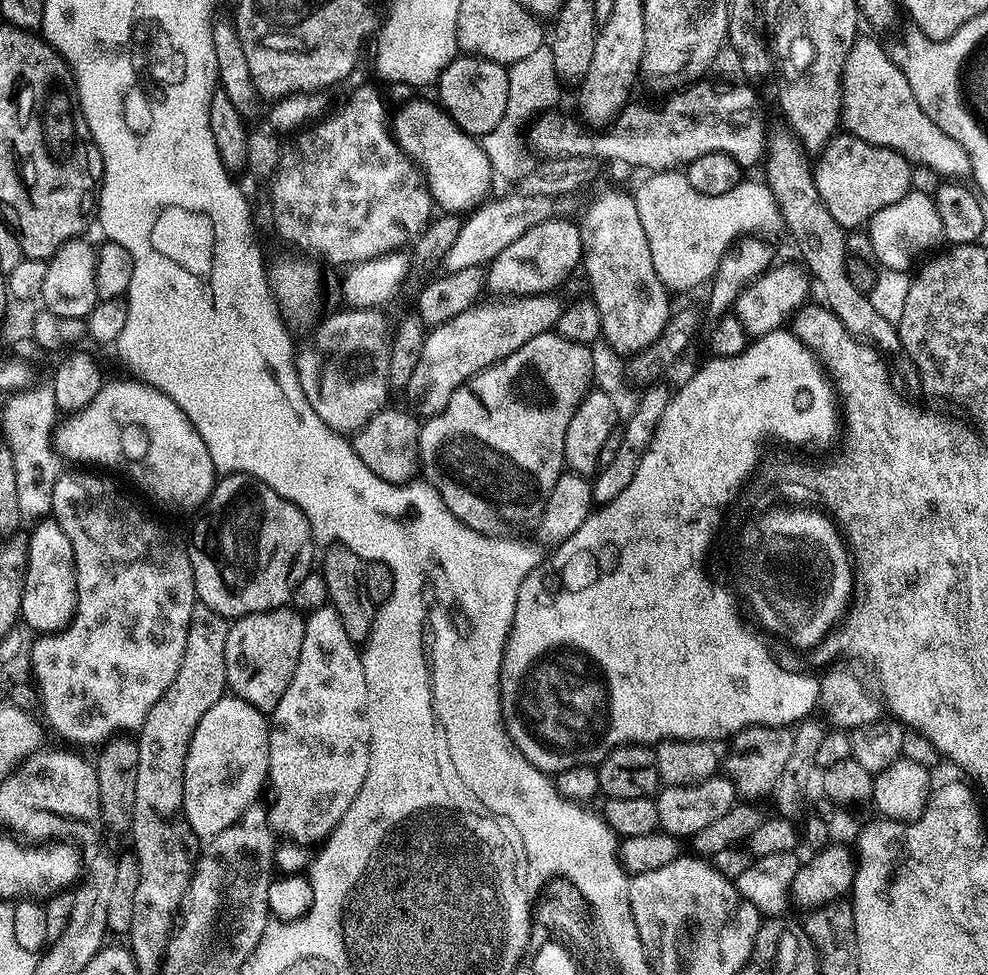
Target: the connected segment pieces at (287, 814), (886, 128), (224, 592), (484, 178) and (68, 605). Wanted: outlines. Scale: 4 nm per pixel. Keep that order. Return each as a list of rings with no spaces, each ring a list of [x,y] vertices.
[[[325,606],[307,613],[302,654],[282,702],[270,714],[268,730],[268,825],[277,837],[285,836],[293,845],[319,845],[327,840],[366,782],[370,726],[361,655],[346,635],[338,610]]]
[[[857,39],[850,50],[844,67],[844,107],[842,120],[847,131],[874,146],[882,146],[902,154],[908,163],[929,168],[941,178],[971,177],[970,158],[946,130],[938,127],[918,106],[906,74],[891,58],[891,55],[876,40]]]
[[[233,472],[217,479],[215,488],[208,495],[206,508],[212,512],[206,513],[193,526],[192,544],[190,540],[188,548],[197,601],[225,618],[239,618],[285,607],[292,599],[294,586],[298,586],[304,575],[314,568],[312,531],[300,507],[270,490],[270,486],[258,478]]]
[[[433,104],[412,108],[397,120],[395,117],[394,135],[430,177],[434,185],[435,203],[439,207],[441,204],[445,213],[464,214],[489,197],[488,191],[494,181],[490,158],[486,158],[483,147],[467,132],[463,132],[447,112]]]
[[[51,518],[33,523],[28,535],[27,568],[21,592],[20,616],[33,628],[33,633],[47,634],[67,628],[76,612],[76,567],[70,538]]]

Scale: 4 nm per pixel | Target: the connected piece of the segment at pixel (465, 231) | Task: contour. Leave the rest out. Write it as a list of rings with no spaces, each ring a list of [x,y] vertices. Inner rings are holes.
[[[513,194],[513,196],[504,196],[501,200],[489,199],[471,211],[463,221],[454,246],[451,246],[444,256],[443,271],[449,273],[471,267],[484,268],[491,264],[495,256],[502,254],[502,250],[506,250],[506,246],[510,246],[510,242],[522,238],[522,234],[526,234],[526,230],[530,230],[530,226],[534,226],[542,220],[548,220],[554,214],[552,204],[554,204],[554,200],[551,196],[529,198]]]

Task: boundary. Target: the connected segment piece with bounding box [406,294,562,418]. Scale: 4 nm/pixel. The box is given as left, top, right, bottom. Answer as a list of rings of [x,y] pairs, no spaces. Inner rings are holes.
[[[539,294],[488,298],[492,300],[477,302],[456,318],[433,327],[422,346],[418,366],[414,366],[414,374],[410,374],[406,395],[413,404],[411,407],[424,418],[438,415],[452,395],[465,387],[472,377],[526,346],[530,338],[553,331],[562,311],[562,305],[554,297],[552,294]]]

